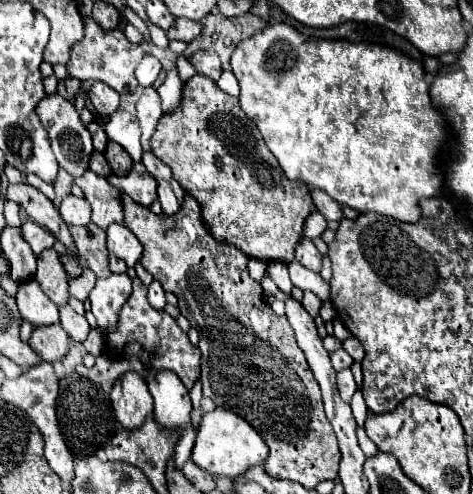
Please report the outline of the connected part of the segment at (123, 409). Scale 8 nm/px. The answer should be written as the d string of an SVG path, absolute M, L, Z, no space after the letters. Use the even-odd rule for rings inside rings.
M123 374L113 390L111 390L111 404L117 422L125 430L135 430L139 428L147 414L153 412L153 398L147 390L147 384L135 374Z

